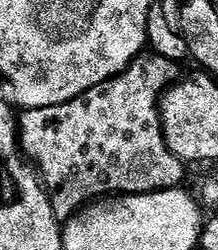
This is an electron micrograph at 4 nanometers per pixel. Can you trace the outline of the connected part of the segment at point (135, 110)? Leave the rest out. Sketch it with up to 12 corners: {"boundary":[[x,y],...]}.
{"boundary":[[136,57],[77,99],[22,110],[21,148],[79,207],[184,184]]}

